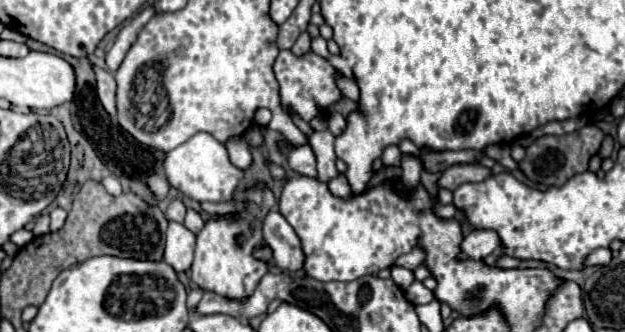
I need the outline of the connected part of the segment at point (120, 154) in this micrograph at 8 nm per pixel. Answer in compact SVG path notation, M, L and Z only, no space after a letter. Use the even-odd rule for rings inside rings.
M63 56L77 74L77 94L75 94L75 116L79 120L81 132L87 136L87 140L93 144L97 156L103 160L103 164L115 174L115 176L127 176L129 180L141 180L143 176L159 170L161 160L163 160L163 152L143 146L139 144L129 132L125 132L101 106L101 102L97 100L95 94L95 72L93 72L93 64L89 58L73 58L73 56Z

